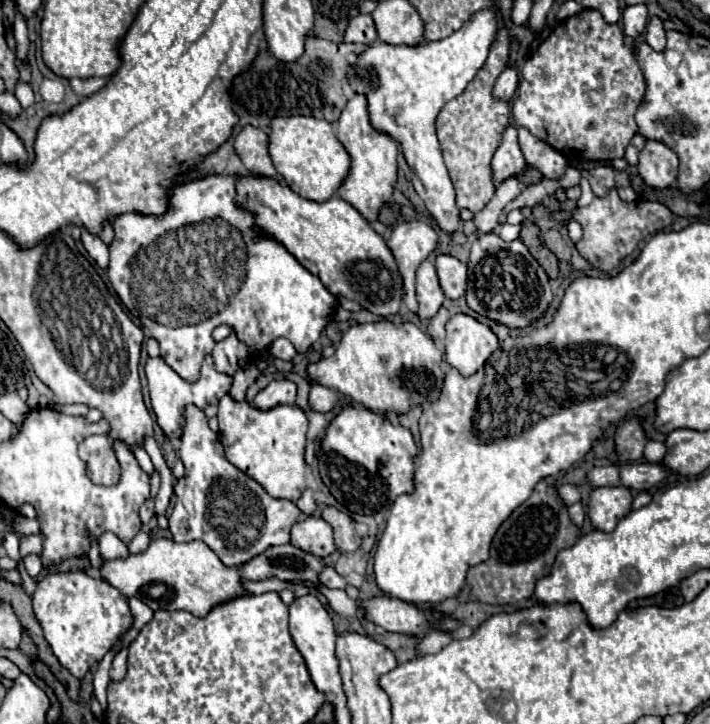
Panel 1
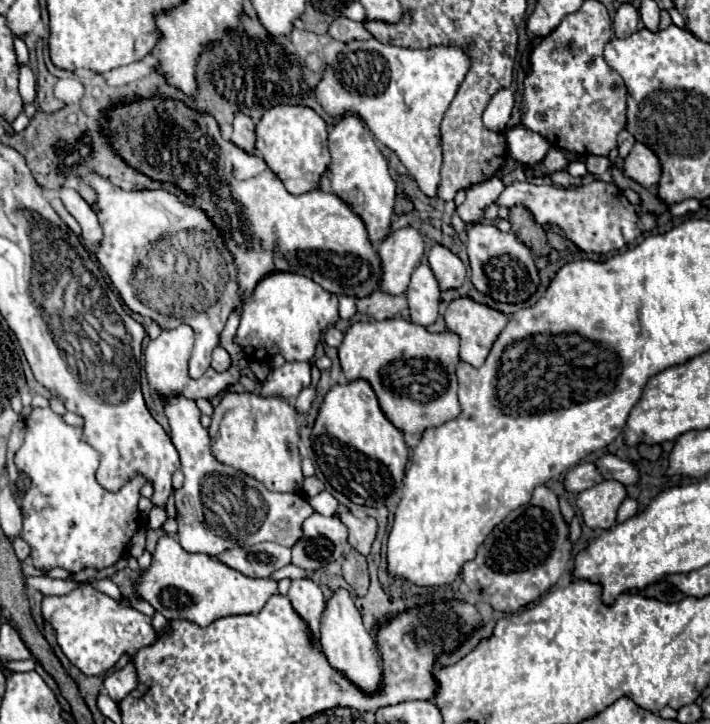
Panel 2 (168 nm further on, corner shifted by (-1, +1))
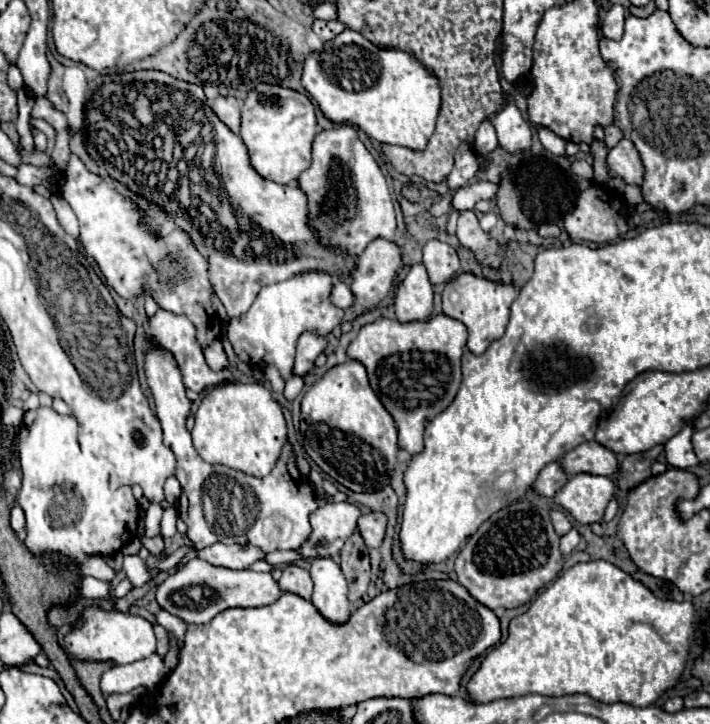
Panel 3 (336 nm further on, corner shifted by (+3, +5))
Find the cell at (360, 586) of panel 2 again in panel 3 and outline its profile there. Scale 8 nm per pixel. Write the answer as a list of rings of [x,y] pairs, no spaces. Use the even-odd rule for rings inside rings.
[[[354,532],[344,548],[340,550],[342,556],[342,572],[348,580],[350,592],[348,598],[350,602],[356,602],[368,588],[370,584],[370,556],[368,556],[368,548],[362,542],[362,536],[358,532]]]

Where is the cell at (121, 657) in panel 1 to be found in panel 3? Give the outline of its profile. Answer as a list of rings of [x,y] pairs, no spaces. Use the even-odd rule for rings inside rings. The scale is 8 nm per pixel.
[[[152,654],[150,658],[144,658],[144,660],[138,660],[132,664],[112,666],[110,670],[106,670],[102,674],[100,688],[102,688],[104,696],[130,692],[138,686],[152,690],[164,678],[164,674],[166,672],[164,672],[162,658],[158,654]]]

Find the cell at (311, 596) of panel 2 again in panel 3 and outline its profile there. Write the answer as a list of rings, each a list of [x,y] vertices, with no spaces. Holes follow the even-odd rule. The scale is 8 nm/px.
[[[292,564],[292,566],[284,568],[282,578],[278,580],[278,586],[280,586],[280,590],[298,594],[304,600],[310,600],[310,596],[312,596],[312,578],[310,578],[310,572],[306,568],[298,566],[298,564]]]

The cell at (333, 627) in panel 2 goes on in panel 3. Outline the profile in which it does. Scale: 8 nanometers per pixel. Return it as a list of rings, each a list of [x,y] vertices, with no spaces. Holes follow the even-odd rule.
[[[316,558],[310,568],[314,580],[312,604],[332,624],[346,624],[352,610],[348,602],[348,582],[332,558]]]

